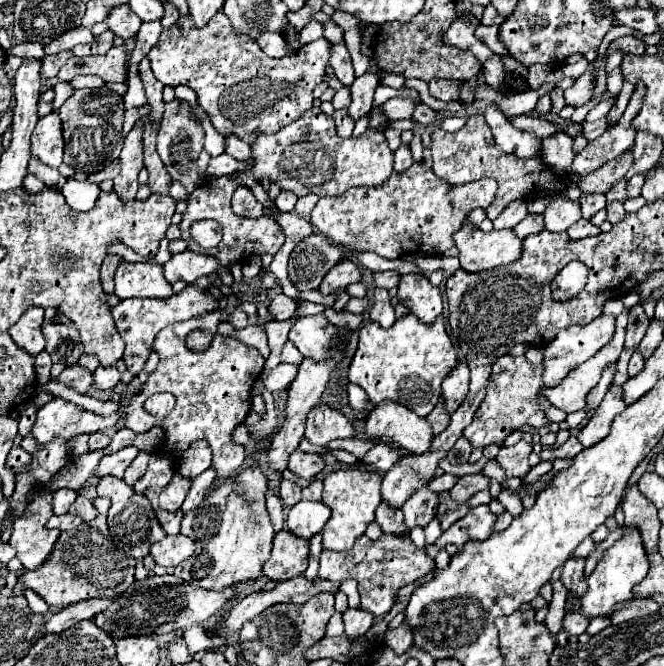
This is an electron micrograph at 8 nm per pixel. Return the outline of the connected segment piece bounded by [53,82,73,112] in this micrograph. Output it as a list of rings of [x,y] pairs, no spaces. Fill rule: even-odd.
[[[57,82],[55,84],[55,100],[53,100],[53,112],[57,112],[57,108],[67,100],[67,96],[69,94],[73,94],[73,88],[69,86],[69,84],[65,84],[65,82]]]

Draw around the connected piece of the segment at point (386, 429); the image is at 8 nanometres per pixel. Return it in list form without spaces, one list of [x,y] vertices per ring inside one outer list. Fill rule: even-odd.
[[[383,400],[379,402],[373,412],[367,414],[365,420],[365,434],[371,440],[391,438],[399,446],[409,452],[425,452],[431,444],[433,432],[425,418],[417,416],[409,408]]]

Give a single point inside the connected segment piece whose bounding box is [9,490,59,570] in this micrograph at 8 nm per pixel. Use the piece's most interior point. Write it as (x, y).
(33, 542)

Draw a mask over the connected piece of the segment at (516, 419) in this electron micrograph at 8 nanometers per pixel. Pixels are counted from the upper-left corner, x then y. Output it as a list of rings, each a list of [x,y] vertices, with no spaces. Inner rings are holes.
[[[501,356],[493,364],[493,372],[487,384],[487,396],[483,398],[479,410],[475,412],[473,422],[463,430],[463,436],[471,442],[473,448],[485,448],[487,444],[501,444],[507,434],[511,434],[515,428],[529,424],[535,428],[541,428],[549,424],[549,420],[543,414],[543,408],[537,402],[537,394],[543,388],[541,382],[543,368],[533,368],[525,356]]]

